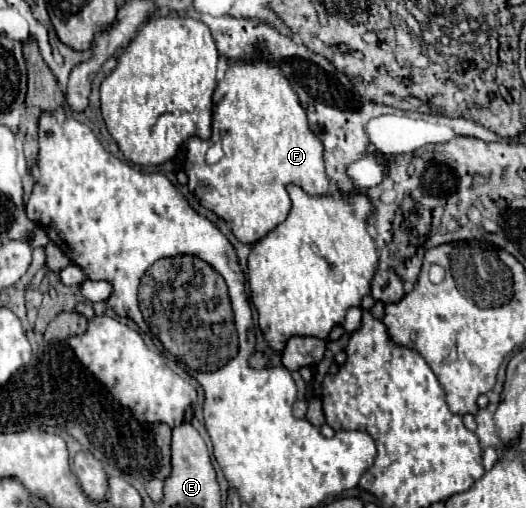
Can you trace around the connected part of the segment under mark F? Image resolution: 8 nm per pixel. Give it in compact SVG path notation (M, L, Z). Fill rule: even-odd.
M254 46L258 58L248 62L244 58L228 64L224 78L218 82L214 92L214 122L212 128L226 130L222 136L224 158L216 164L206 164L206 150L212 140L202 140L192 136L188 140L188 154L184 162L184 170L188 174L188 188L196 194L200 204L220 218L226 220L230 230L240 242L256 242L266 236L272 228L288 216L288 194L286 184L298 184L306 194L318 196L328 194L328 176L324 170L324 148L322 140L310 130L306 122L306 110L300 104L298 94L294 94L294 86L282 74L280 64L270 56L262 54L264 48Z

